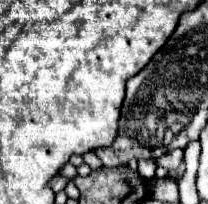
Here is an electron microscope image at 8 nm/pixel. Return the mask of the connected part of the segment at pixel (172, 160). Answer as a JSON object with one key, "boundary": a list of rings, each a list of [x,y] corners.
{"boundary":[[[183,150],[167,152],[165,156],[161,156],[161,158],[157,160],[157,164],[159,164],[159,166],[165,166],[167,170],[177,170],[181,162],[183,162]]]}

